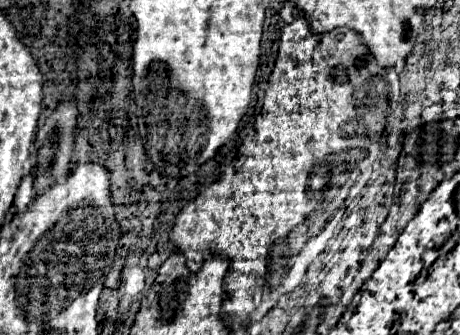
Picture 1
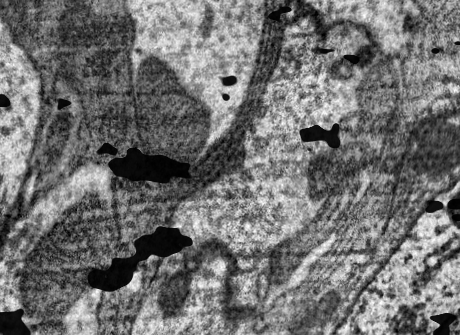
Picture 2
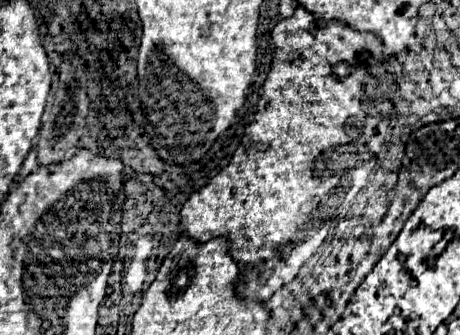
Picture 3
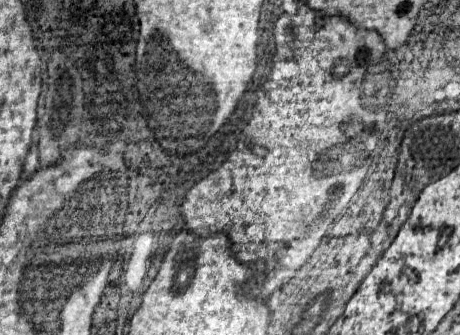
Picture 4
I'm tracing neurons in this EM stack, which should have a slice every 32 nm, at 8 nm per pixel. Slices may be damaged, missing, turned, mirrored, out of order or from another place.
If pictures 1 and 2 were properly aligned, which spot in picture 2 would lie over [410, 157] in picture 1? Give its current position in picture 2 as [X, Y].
[413, 163]

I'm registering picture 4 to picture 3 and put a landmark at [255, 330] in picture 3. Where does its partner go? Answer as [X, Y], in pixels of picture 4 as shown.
[253, 334]

